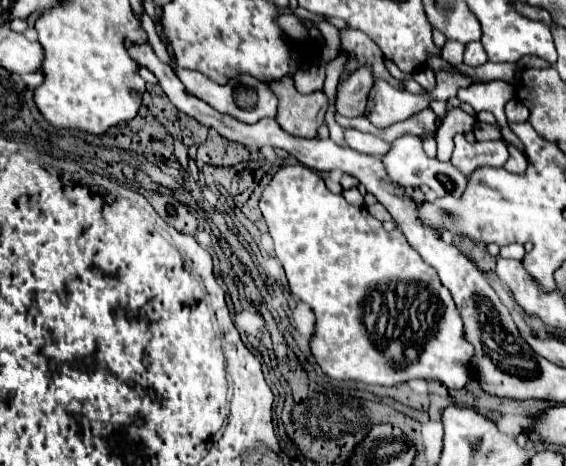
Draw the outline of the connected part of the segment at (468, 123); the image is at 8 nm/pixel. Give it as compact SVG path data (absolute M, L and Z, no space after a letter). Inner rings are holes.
M451 107L446 118L435 135L437 141L437 159L449 161L454 149L454 136L458 133L472 131L476 120L460 108Z

